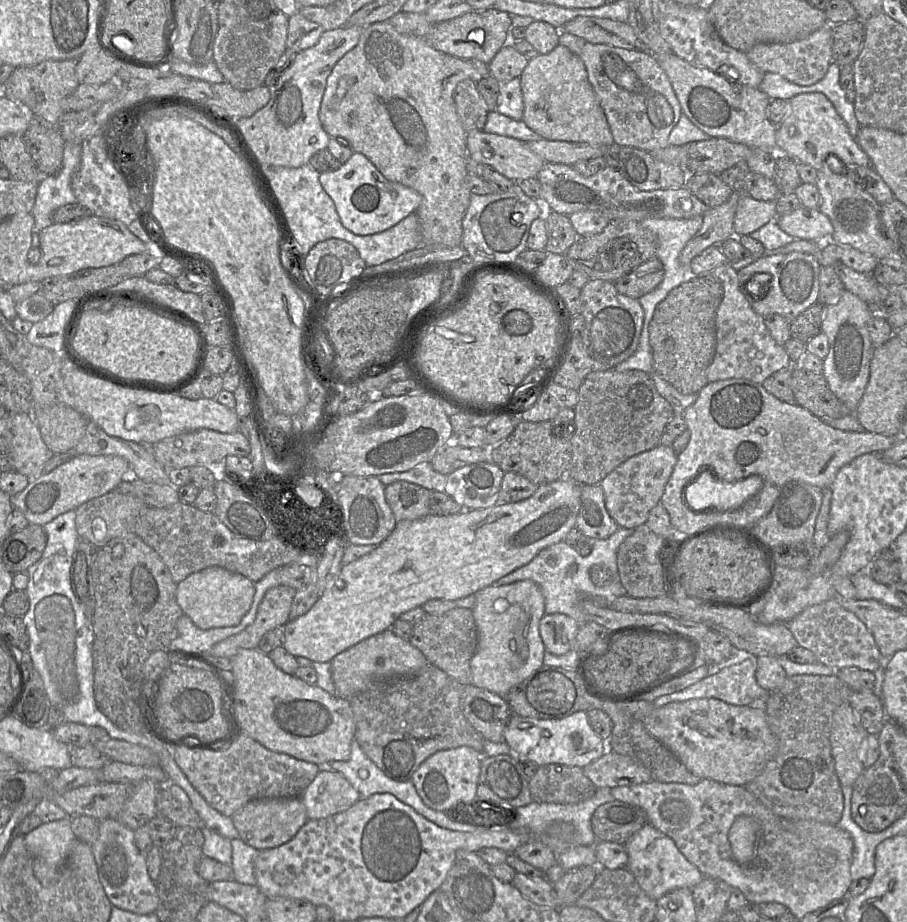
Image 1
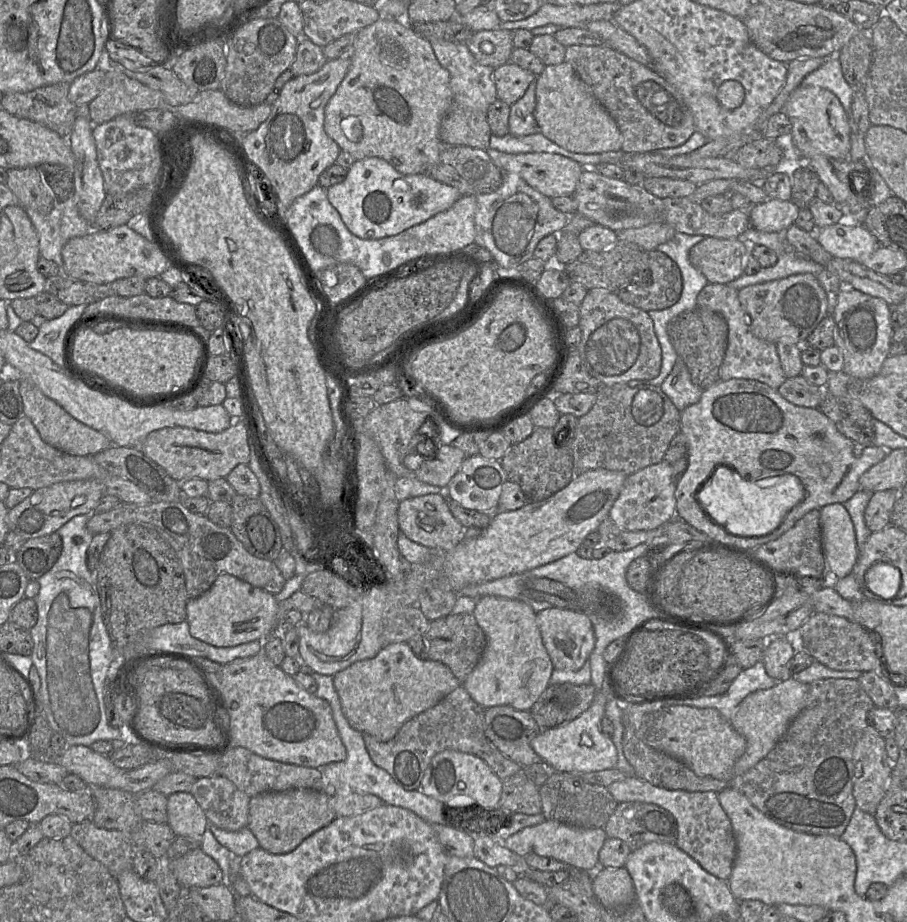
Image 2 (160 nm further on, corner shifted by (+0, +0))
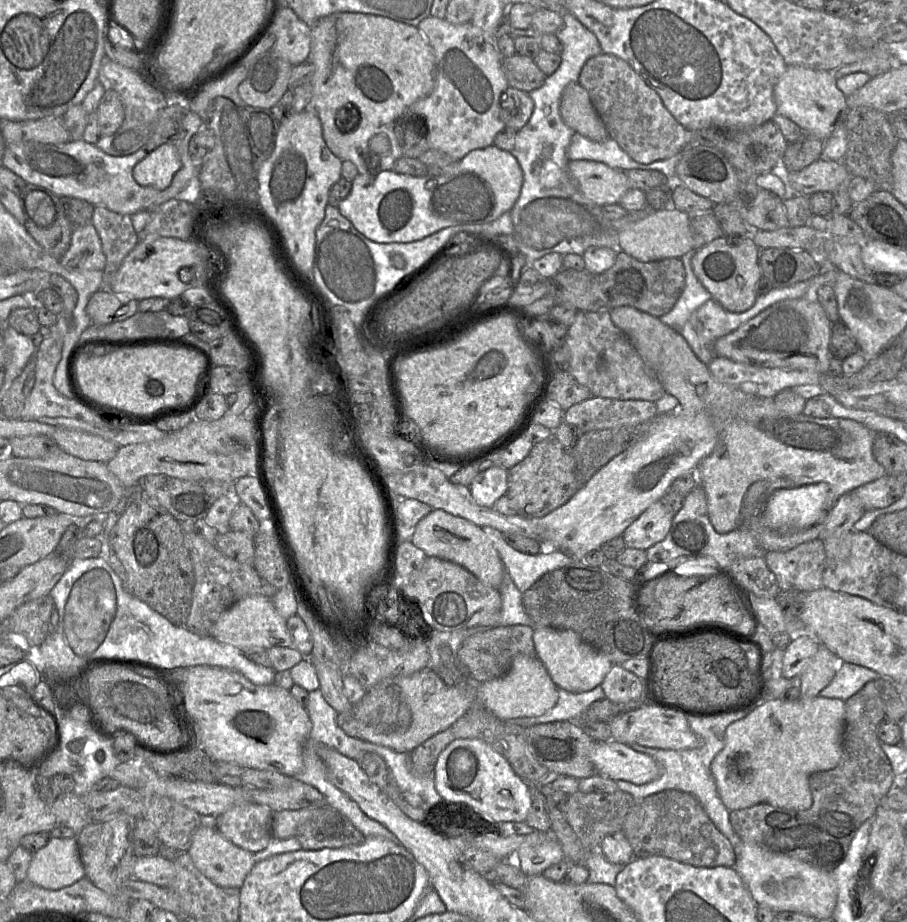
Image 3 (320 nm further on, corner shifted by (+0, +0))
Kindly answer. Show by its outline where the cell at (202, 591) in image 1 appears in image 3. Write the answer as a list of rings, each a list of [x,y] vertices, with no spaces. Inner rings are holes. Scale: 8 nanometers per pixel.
[[[262,595],[247,597],[233,604],[214,623],[209,636],[241,651],[248,648],[293,647],[286,620],[278,614],[272,599]]]

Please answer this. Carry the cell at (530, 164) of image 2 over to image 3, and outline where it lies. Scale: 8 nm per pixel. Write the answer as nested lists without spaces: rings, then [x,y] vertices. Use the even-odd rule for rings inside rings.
[[[570,160],[568,171],[581,193],[599,206],[619,204],[623,195],[633,187],[624,171],[611,168],[602,162]]]

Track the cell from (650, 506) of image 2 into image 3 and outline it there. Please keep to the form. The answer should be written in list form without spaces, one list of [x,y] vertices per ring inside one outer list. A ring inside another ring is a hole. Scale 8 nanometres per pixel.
[[[662,500],[648,507],[622,534],[626,546],[647,550],[668,534],[673,516]]]

